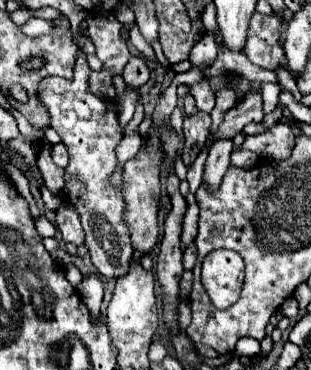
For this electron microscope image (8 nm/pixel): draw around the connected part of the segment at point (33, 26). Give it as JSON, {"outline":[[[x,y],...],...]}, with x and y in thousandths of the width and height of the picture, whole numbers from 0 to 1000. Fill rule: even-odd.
{"outline":[[[96,49],[77,70],[71,70],[77,92],[90,97],[129,97],[129,92],[161,92],[174,81],[174,65],[135,49]]]}

